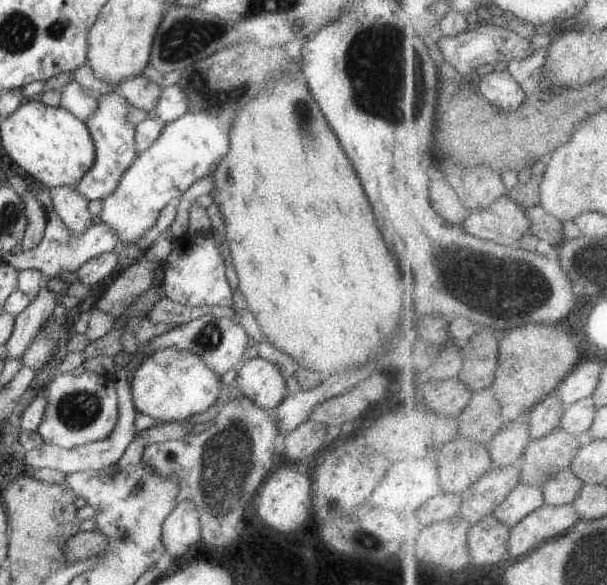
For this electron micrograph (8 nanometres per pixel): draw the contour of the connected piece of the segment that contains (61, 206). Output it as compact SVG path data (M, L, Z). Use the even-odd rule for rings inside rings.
M61 186L50 190L50 198L52 202L52 210L59 216L63 225L72 237L81 236L92 226L92 215L90 214L87 204L89 200L77 192L76 186Z

